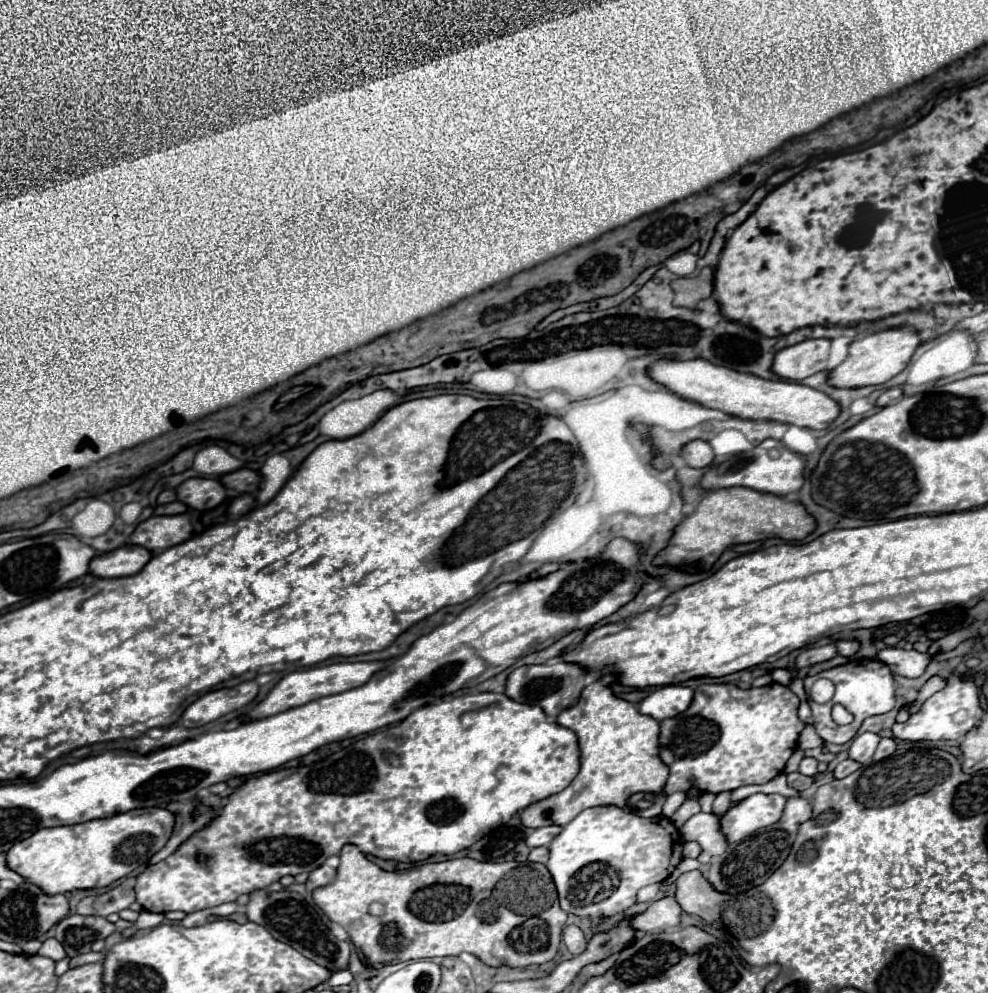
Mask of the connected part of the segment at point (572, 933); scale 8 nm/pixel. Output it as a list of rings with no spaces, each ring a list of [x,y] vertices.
[[[568,925],[568,927],[564,929],[562,939],[564,939],[564,945],[568,947],[568,951],[570,951],[572,955],[580,955],[580,953],[586,949],[586,939],[584,939],[582,931],[580,931],[576,925]]]

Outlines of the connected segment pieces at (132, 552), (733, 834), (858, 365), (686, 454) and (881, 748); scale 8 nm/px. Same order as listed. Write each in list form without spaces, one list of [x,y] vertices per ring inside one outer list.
[[[126,545],[92,559],[90,573],[96,577],[128,577],[142,571],[152,553],[138,545]]]
[[[758,793],[758,795],[746,797],[736,807],[726,811],[724,817],[720,819],[724,835],[732,843],[774,825],[782,817],[786,801],[788,799],[782,795]]]
[[[886,329],[870,335],[862,335],[856,341],[850,343],[848,357],[828,371],[828,385],[836,389],[856,389],[856,387],[868,387],[868,385],[884,385],[894,375],[904,371],[908,365],[914,349],[920,345],[920,337],[914,331],[908,329]]]
[[[696,439],[696,441],[688,443],[688,445],[684,445],[682,457],[684,457],[688,467],[704,469],[704,467],[708,467],[714,461],[714,451],[712,451],[712,447],[706,441]]]
[[[888,737],[880,739],[880,745],[878,745],[876,753],[874,753],[874,761],[882,761],[882,759],[890,757],[890,755],[894,753],[894,749],[896,749],[896,743],[894,743],[894,739],[888,739]]]

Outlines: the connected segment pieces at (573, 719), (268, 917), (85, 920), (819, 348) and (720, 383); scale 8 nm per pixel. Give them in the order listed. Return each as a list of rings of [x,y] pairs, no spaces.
[[[600,681],[584,687],[576,705],[562,711],[556,721],[578,735],[580,773],[560,793],[550,795],[520,813],[522,825],[530,829],[546,825],[566,825],[588,807],[616,805],[640,817],[658,817],[664,797],[668,767],[658,757],[660,723],[642,715],[632,703],[612,695]]]
[[[286,889],[282,893],[272,893],[268,897],[264,891],[254,891],[254,893],[250,893],[250,903],[246,905],[246,915],[252,923],[268,927],[268,933],[274,939],[294,947],[296,951],[300,951],[304,957],[316,961],[318,965],[330,967],[332,971],[348,967],[348,957],[350,957],[348,941],[336,939],[330,933],[330,929],[322,923],[316,909],[312,905],[308,905],[300,893]]]
[[[68,915],[56,925],[56,939],[64,945],[68,957],[88,953],[90,945],[98,939],[106,939],[116,931],[116,925],[104,917]]]
[[[806,339],[792,347],[786,347],[774,355],[770,371],[782,379],[802,381],[818,371],[828,369],[828,339]]]
[[[662,359],[652,365],[650,375],[654,381],[666,385],[672,393],[684,399],[690,399],[710,409],[720,409],[740,419],[754,419],[754,421],[762,419],[762,421],[778,421],[778,423],[788,423],[788,425],[798,425],[808,429],[826,429],[832,421],[838,419],[842,411],[832,397],[812,387],[790,383],[790,381],[760,379],[754,375],[738,373],[728,367],[712,365],[704,359],[694,359],[694,361]]]

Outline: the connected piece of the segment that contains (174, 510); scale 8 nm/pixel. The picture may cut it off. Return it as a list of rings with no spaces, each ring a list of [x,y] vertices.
[[[174,501],[174,503],[168,503],[168,505],[158,505],[154,509],[154,515],[180,515],[180,513],[186,513],[188,507],[180,501]]]

